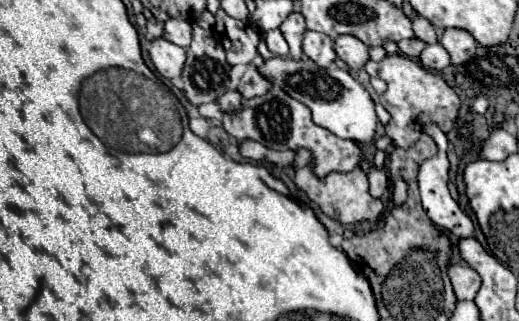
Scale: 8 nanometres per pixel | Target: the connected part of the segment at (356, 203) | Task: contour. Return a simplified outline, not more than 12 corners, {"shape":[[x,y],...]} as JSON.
{"shape":[[296,151],[296,185],[340,223],[378,221],[362,167],[320,179]]}

